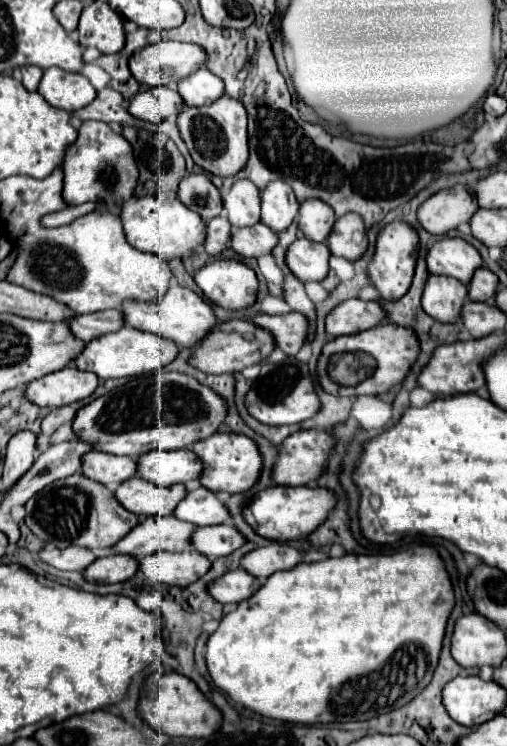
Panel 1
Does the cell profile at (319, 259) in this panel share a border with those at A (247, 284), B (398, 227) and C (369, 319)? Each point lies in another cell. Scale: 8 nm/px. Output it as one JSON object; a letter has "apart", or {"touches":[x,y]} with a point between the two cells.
{"A":"apart","B":"apart","C":"apart"}

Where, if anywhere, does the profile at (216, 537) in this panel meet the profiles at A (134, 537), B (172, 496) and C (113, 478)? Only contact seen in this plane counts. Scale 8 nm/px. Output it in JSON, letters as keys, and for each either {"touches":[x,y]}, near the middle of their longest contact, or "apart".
{"A":{"touches":[188,537]},"B":"apart","C":"apart"}

